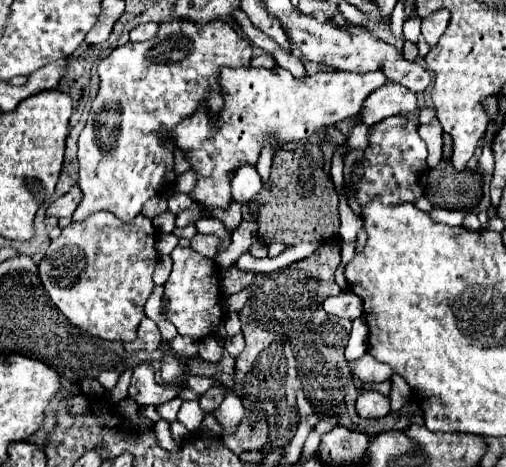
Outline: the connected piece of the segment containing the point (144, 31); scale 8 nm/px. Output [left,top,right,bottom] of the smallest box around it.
[130,23,158,41]

